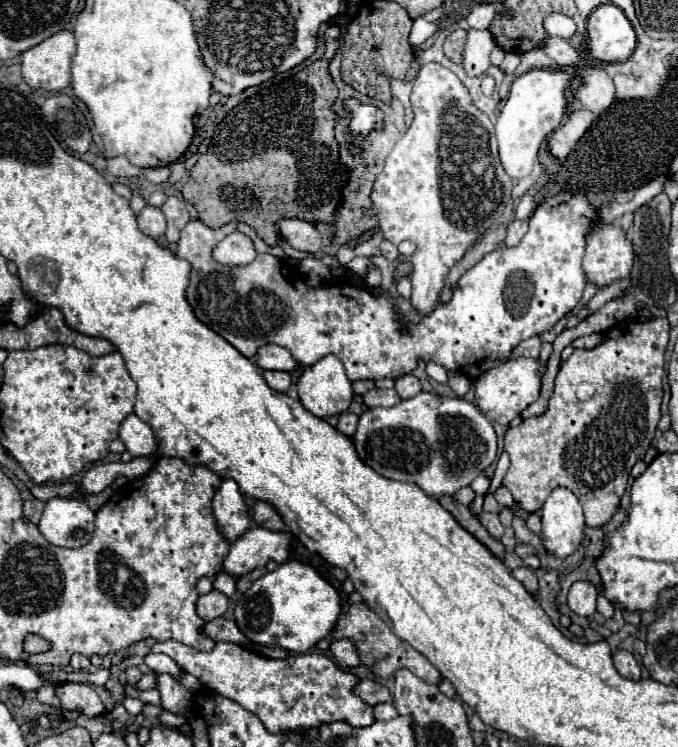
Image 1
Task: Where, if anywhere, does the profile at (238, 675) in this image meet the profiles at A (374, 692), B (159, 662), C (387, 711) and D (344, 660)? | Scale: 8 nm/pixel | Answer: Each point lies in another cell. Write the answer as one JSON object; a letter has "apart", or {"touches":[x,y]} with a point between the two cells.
{"A":{"touches":[359,695]},"B":{"touches":[169,657]},"C":{"touches":[373,714]},"D":{"touches":[344,668]}}

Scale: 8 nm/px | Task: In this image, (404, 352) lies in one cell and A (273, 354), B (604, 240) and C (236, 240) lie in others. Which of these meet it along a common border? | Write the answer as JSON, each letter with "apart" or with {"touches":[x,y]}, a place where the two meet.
{"A":{"touches":[281,347]},"B":{"touches":[584,251]},"C":{"touches":[229,265]}}

